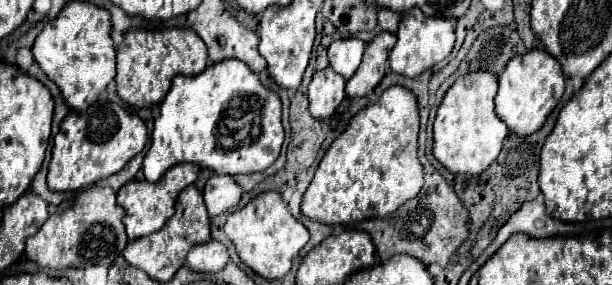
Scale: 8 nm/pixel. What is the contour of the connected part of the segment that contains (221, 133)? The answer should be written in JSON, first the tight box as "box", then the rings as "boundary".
{"box":[143,59,283,183],"boundary":[[[223,59],[199,75],[177,75],[173,79],[161,103],[161,113],[155,119],[151,147],[143,159],[143,173],[149,183],[155,183],[169,167],[183,161],[225,175],[257,173],[275,163],[283,139],[277,93],[263,87],[257,73],[239,59]]]}

